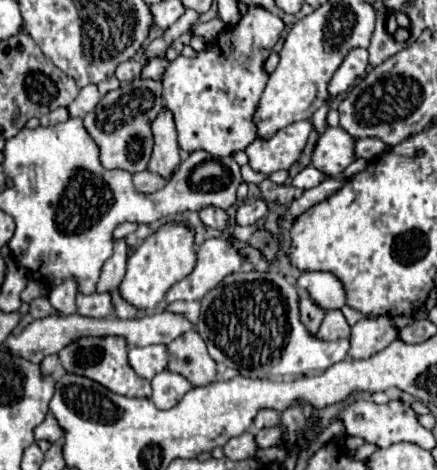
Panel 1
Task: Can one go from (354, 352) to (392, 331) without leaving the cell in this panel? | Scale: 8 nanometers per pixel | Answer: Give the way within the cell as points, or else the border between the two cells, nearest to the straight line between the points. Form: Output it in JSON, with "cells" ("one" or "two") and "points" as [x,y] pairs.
{"cells":"one","points":[[368,338]]}

